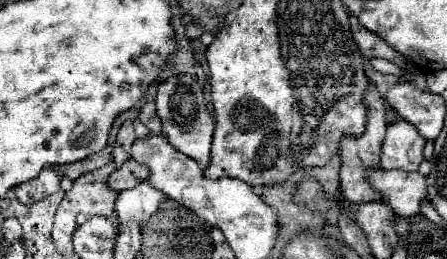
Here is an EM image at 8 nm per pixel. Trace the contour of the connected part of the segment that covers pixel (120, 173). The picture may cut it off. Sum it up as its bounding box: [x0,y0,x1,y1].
[107,158,147,192]

